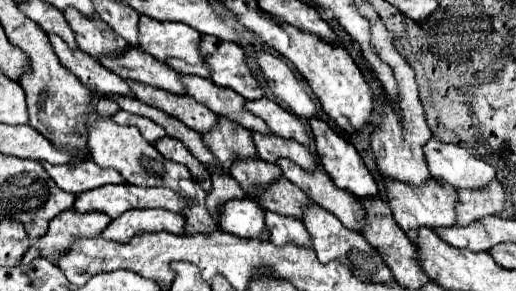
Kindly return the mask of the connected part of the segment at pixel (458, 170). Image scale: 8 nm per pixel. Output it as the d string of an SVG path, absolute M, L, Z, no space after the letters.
M430 139L426 143L426 163L430 165L430 173L438 183L450 185L456 191L458 189L484 189L496 179L496 171L486 161L476 159L464 147L442 143L438 139Z

